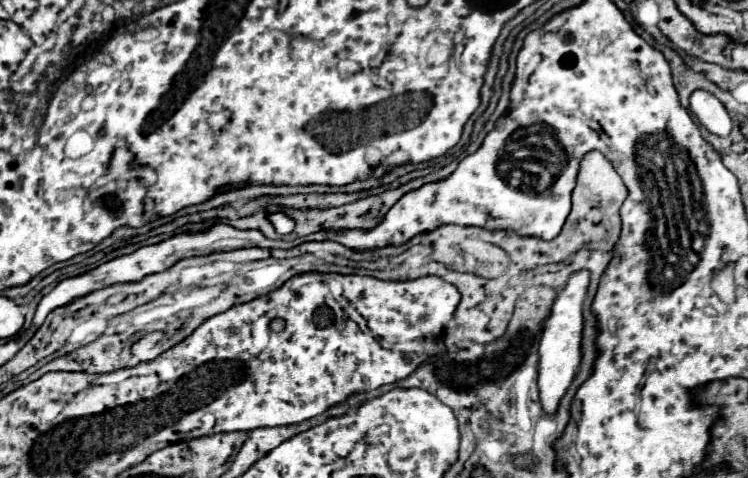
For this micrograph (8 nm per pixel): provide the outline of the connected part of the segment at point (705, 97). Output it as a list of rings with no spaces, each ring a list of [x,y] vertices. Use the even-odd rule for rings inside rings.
[[[696,89],[690,95],[690,109],[698,117],[698,121],[714,135],[726,137],[732,129],[732,119],[724,105],[708,91]]]

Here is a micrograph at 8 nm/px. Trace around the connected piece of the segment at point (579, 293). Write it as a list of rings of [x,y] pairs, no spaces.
[[[578,271],[570,277],[568,285],[558,293],[550,317],[544,321],[544,333],[540,341],[540,371],[538,371],[538,389],[542,407],[546,413],[554,413],[560,397],[570,387],[574,373],[580,365],[580,335],[582,335],[582,299],[588,289],[588,271]]]

